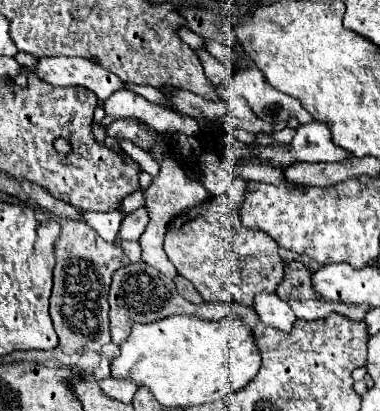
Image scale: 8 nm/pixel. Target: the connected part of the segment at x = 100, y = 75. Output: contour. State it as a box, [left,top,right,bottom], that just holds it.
[32,58,122,100]

